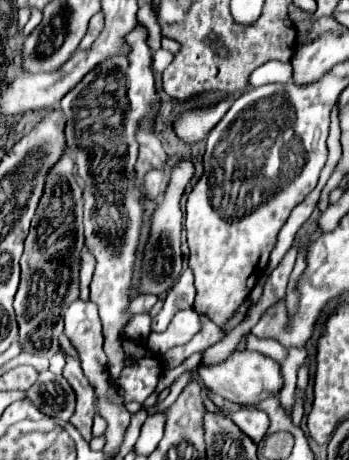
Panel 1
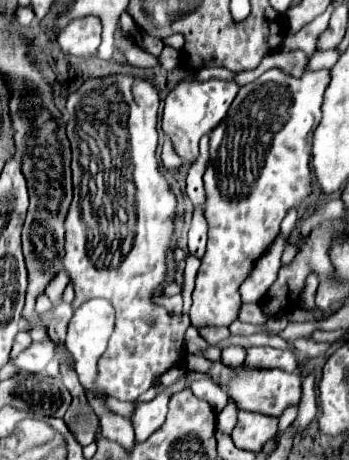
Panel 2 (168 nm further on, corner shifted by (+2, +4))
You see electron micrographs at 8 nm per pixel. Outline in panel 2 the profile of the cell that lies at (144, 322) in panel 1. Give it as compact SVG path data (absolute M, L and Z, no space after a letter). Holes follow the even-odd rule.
M181 293L171 297L165 297L165 296L157 297L157 298L154 298L153 301L156 304L159 304L165 307L170 313L174 313L174 314L182 313L183 298Z

